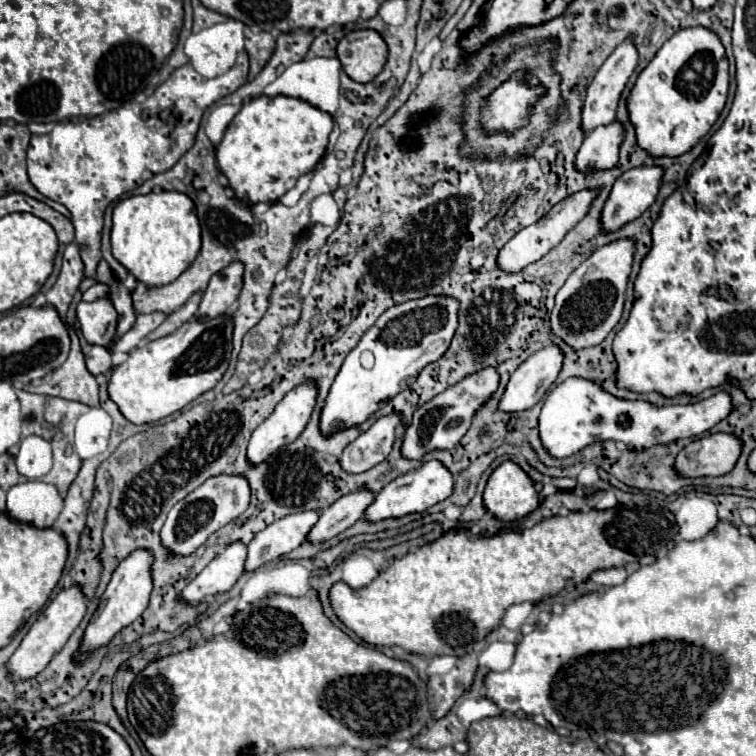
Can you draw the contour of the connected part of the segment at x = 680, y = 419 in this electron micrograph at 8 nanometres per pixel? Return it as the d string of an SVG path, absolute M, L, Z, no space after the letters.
M567 378L551 390L541 416L539 432L547 452L555 458L567 458L595 440L621 440L629 448L649 448L651 444L669 444L677 438L699 436L725 420L733 410L731 396L717 392L711 398L693 404L653 406L643 400L623 400L601 388L601 382L587 378Z

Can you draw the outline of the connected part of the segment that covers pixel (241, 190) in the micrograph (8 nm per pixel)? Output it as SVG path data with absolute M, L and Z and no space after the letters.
M257 96L243 104L217 146L217 164L239 200L277 202L299 176L315 168L325 154L333 116L291 96Z

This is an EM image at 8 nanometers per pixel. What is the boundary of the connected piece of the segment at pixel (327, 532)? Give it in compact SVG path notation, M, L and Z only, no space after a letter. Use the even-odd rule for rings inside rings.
M359 488L341 496L337 502L333 502L329 508L323 510L319 522L315 524L315 528L311 528L307 540L323 542L347 530L365 514L365 510L369 508L369 504L373 504L373 500L375 494L367 488Z

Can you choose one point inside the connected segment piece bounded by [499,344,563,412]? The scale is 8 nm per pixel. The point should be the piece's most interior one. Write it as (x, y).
(530, 381)

